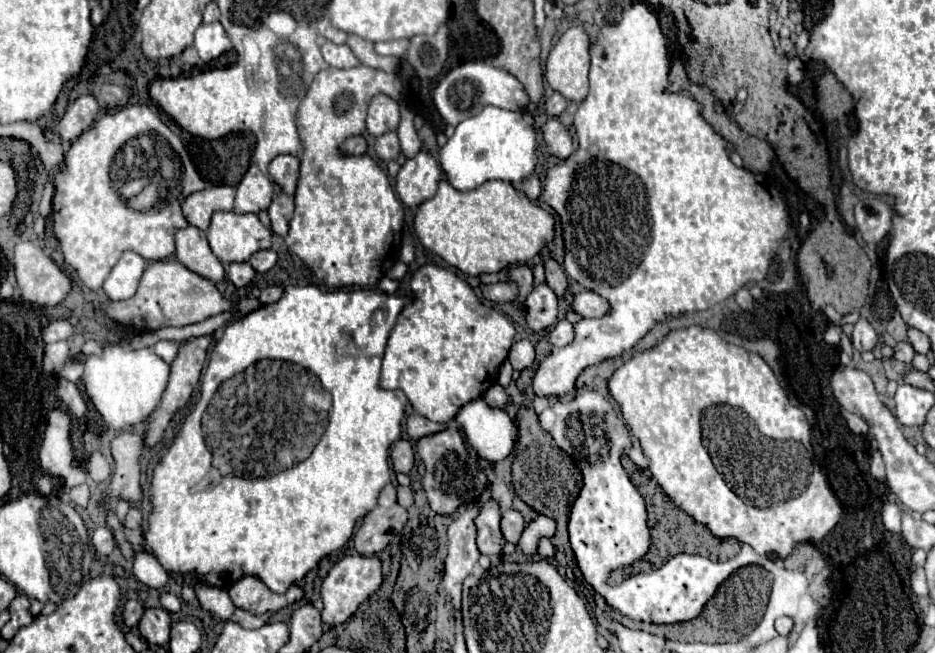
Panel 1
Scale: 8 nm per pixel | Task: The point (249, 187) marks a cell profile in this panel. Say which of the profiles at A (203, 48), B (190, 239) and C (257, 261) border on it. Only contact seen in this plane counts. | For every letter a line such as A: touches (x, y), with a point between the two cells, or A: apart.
A: apart
B: apart
C: apart

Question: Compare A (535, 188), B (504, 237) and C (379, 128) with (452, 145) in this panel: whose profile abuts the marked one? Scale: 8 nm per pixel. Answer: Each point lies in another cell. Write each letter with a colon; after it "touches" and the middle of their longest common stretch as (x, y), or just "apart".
A: touches (523, 179)
B: touches (478, 185)
C: apart

